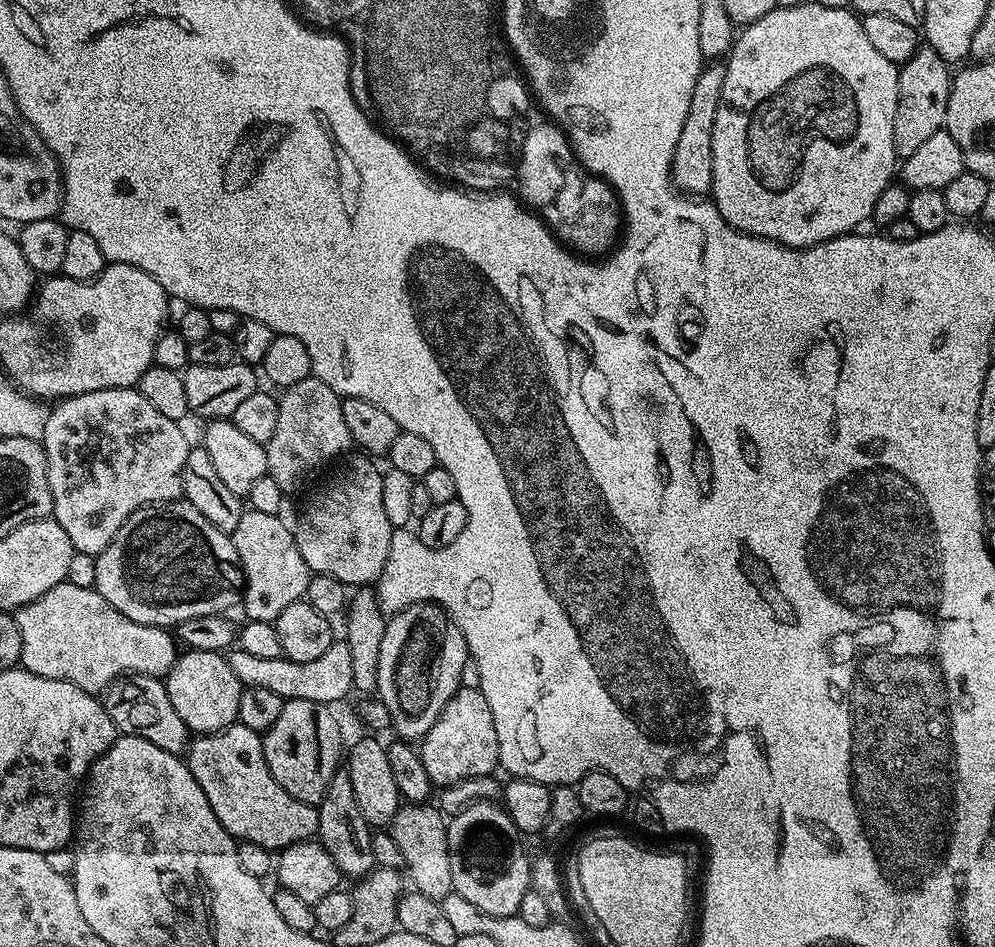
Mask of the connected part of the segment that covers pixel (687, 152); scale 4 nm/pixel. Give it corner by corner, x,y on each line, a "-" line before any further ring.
712,62
701,67
694,82
694,94
690,94
690,110
686,122
682,122
682,134
674,148
672,159
672,183
679,191
700,198
711,193
714,174
714,118
718,118
718,106
722,106
722,86
726,78
723,63

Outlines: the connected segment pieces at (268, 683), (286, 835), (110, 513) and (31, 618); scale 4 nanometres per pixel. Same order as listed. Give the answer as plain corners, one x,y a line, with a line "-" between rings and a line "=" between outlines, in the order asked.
333,642
326,654
314,658
314,662
294,662
287,656
278,658
258,658
255,654
246,654
239,650
227,653
230,670
247,687
261,687
272,690
285,700
309,700
329,706
343,698
347,692
353,691
352,679
354,678
352,663
350,662
350,646
346,642
=
237,722
229,728
223,728
220,732
197,735
188,745
186,763
190,774
194,774
198,786
202,786
202,794
206,794
210,802
210,810
218,814
218,822
222,822
225,830
237,841
249,840
269,850
283,850
292,844
311,841
317,835
317,809
311,804
298,802
298,798
286,794
286,790
282,790
282,786
274,782
274,774
270,774
266,766
261,733
=
107,388
61,399
49,411
44,431
44,453
52,495
51,519
66,530
73,549
99,556
122,530
126,518
147,504
165,504
184,494
184,467
190,441
181,425
154,410
135,388
=
67,582
46,590
34,602
15,609
16,625
22,634
20,664
42,678
65,680
93,694
105,691
115,680
129,674
167,677
178,655
178,641
167,627
139,624
126,618
95,588
83,588

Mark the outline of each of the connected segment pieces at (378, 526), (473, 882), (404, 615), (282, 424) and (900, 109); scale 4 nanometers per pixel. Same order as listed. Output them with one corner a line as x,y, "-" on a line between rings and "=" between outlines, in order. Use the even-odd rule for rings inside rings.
356,454
356,457
354,457
325,488
318,489
317,492
309,498
308,505
304,508
304,525
302,525
300,529
297,527
294,532
296,545
302,554
302,558
306,562
309,573
333,576
334,578
338,578
338,582
342,582
345,586
372,586
379,580
382,570
386,566
386,558
390,554
390,546
394,543
394,536
392,536
394,535
394,529
390,518
386,518
386,510
382,507
382,478
384,477
384,472
381,471
381,469
376,469
371,463
375,464
367,455
=
479,800
466,810
447,821
448,853
450,854
450,878
452,890
466,898
470,906
484,912
490,918
505,918
519,913
522,897
530,890
532,883
532,862
530,852
524,849
522,833
516,829
514,822
508,817
499,803
490,800
=
431,602
426,604
412,604
409,608
403,608
398,613
395,613
385,623
384,633
382,634
382,650
378,654
378,686
376,687
375,695
380,701
384,703
386,709
389,711
391,722
391,731
396,731
396,736
401,741
416,742
419,741
430,730
430,726
434,726
434,722
442,714
442,710
446,706
446,702
450,702
450,698
461,687
460,679
462,678
462,666
465,665
469,658
468,647
466,646
466,638
458,630
458,626
453,622
451,616
444,611
438,604
=
307,376
302,378
302,382
294,382
294,386
279,393
278,399
278,426
264,453
268,475
278,482
285,494
292,494
311,472
318,471
323,464
342,455
347,448
351,449
353,442
342,415
342,397
317,376
=
917,47
907,62
899,65
898,106
894,114
894,150
897,157
914,154
922,145
944,127
946,106
952,93
953,73
948,72
949,61
943,60
933,48

